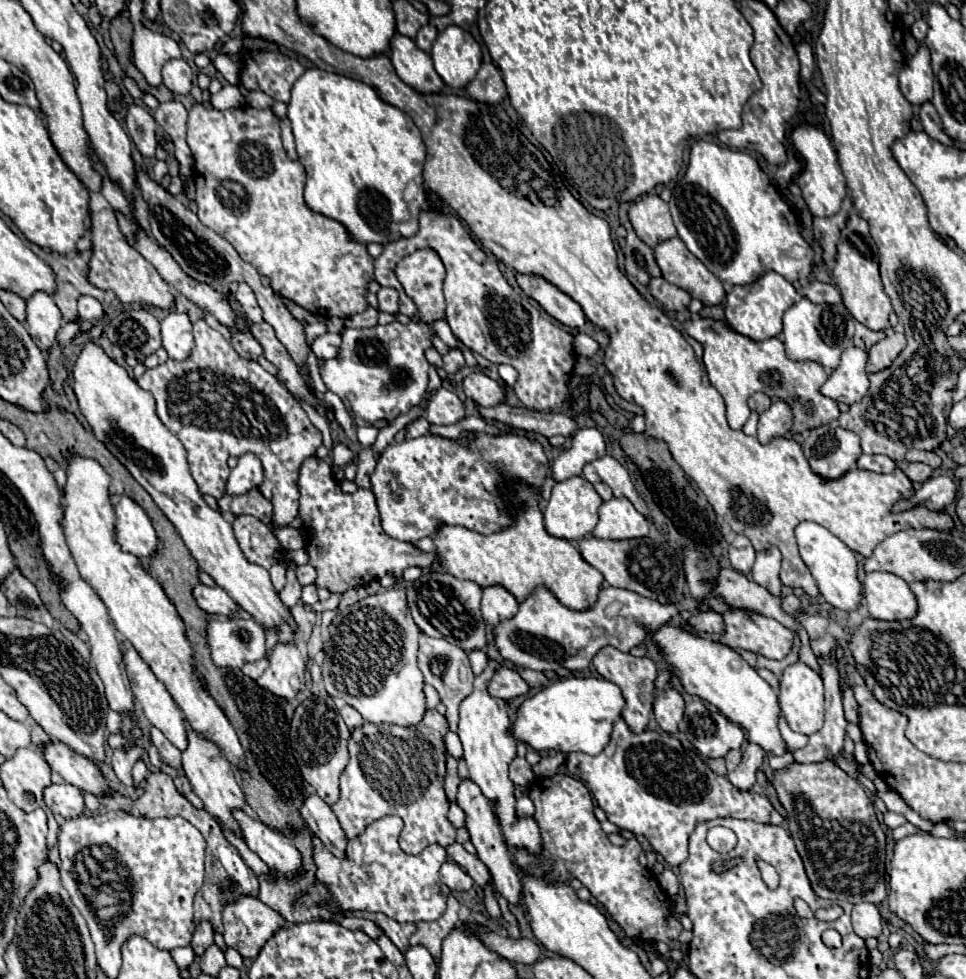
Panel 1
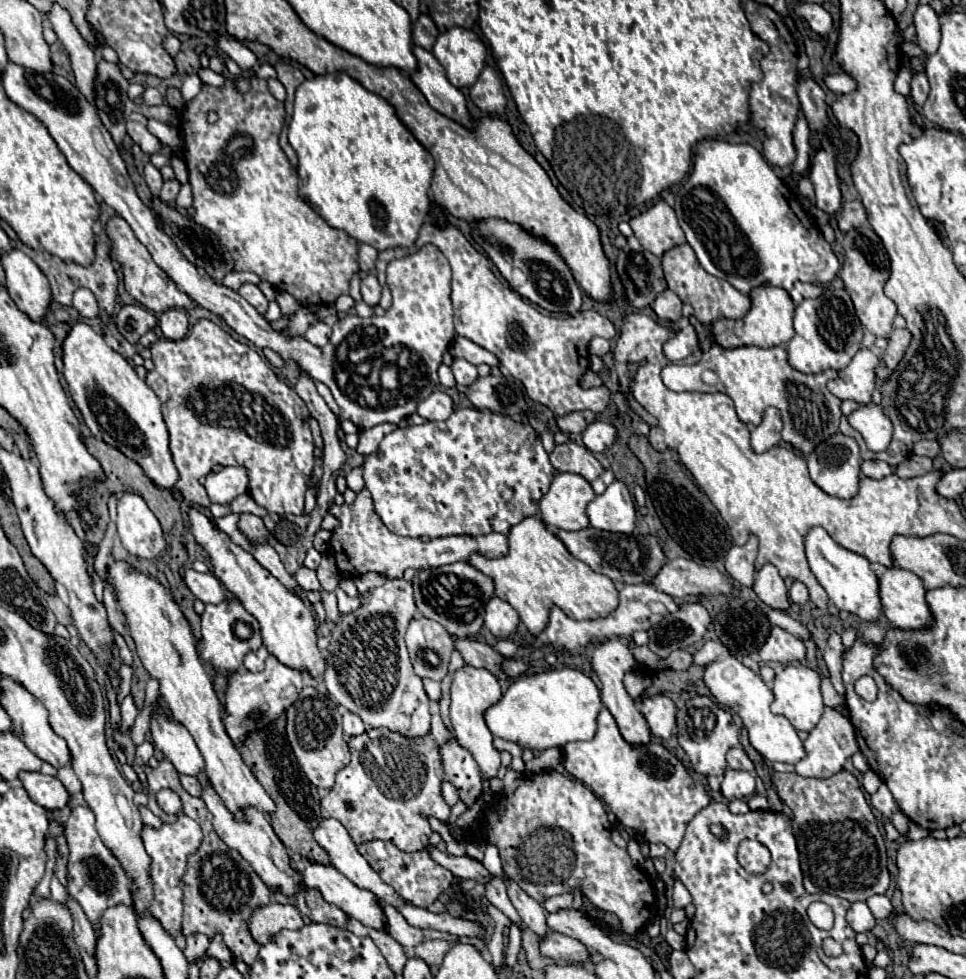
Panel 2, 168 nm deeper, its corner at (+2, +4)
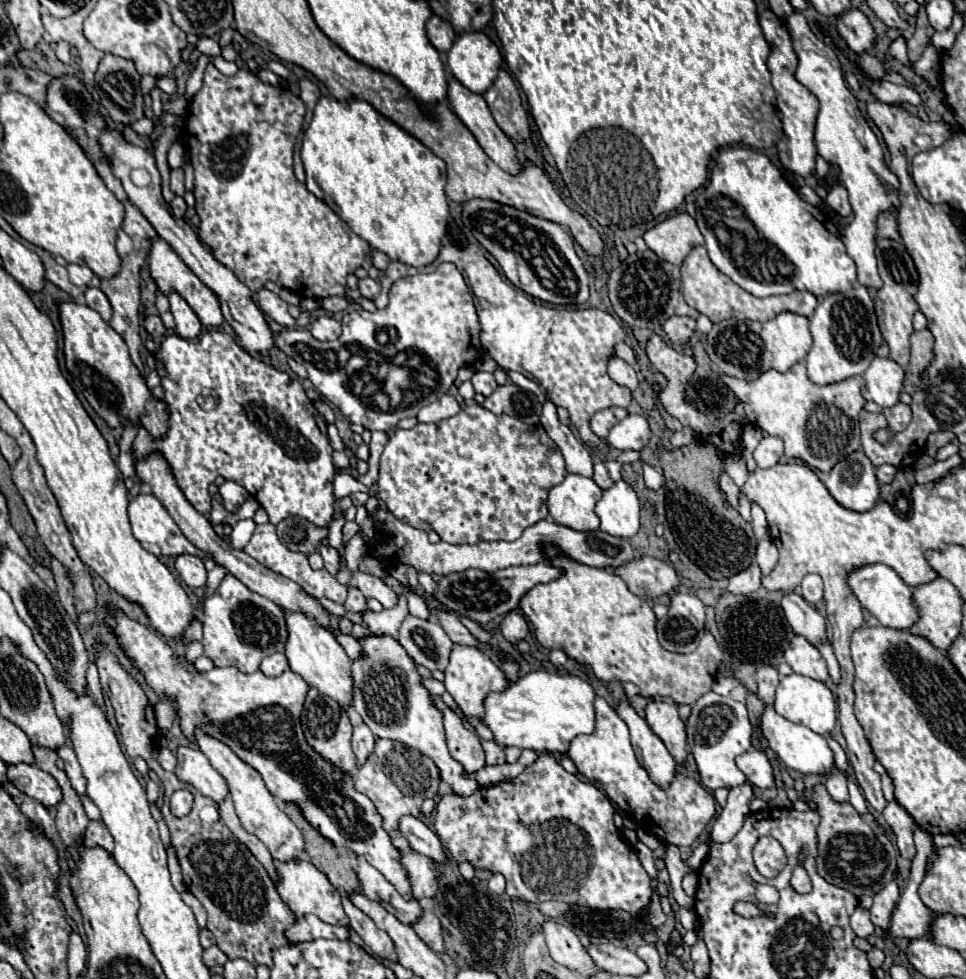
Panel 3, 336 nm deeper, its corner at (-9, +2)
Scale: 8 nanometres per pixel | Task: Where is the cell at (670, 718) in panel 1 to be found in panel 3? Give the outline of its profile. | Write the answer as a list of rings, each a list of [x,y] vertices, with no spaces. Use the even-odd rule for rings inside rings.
[[[651,700],[645,706],[645,720],[649,728],[663,740],[663,744],[673,754],[677,764],[685,764],[687,760],[685,724],[677,714],[677,704]]]

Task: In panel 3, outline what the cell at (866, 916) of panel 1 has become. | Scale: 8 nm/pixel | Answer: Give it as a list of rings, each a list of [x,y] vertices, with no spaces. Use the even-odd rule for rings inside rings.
[[[857,906],[855,912],[853,912],[853,916],[851,916],[851,928],[853,928],[853,932],[855,932],[859,938],[871,936],[873,930],[875,930],[875,926],[873,926],[873,922],[871,922],[869,910]]]

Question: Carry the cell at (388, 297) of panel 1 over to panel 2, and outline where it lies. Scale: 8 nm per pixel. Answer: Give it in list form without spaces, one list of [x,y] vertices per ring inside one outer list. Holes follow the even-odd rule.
[[[366,276],[362,280],[360,292],[362,292],[362,298],[364,298],[366,304],[376,306],[380,302],[380,296],[382,296],[382,286],[378,284],[378,278],[376,276]]]

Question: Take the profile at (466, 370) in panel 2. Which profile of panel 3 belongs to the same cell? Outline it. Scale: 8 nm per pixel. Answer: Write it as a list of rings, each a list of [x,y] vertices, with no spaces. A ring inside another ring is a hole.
[[[475,372],[473,378],[471,378],[471,384],[483,396],[491,396],[495,392],[495,388],[497,388],[497,382],[495,382],[493,374],[489,374],[489,372]]]

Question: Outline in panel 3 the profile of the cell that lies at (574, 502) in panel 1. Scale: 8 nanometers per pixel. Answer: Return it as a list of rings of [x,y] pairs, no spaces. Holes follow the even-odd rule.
[[[567,474],[561,484],[549,490],[547,508],[557,524],[581,532],[597,530],[599,518],[593,508],[601,494],[603,490],[593,482],[593,478],[581,474]]]

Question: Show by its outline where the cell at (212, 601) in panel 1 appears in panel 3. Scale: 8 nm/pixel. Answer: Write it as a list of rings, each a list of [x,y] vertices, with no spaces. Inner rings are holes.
[[[181,554],[175,558],[175,572],[191,588],[203,588],[207,582],[207,570],[203,566],[203,560],[191,554]]]

